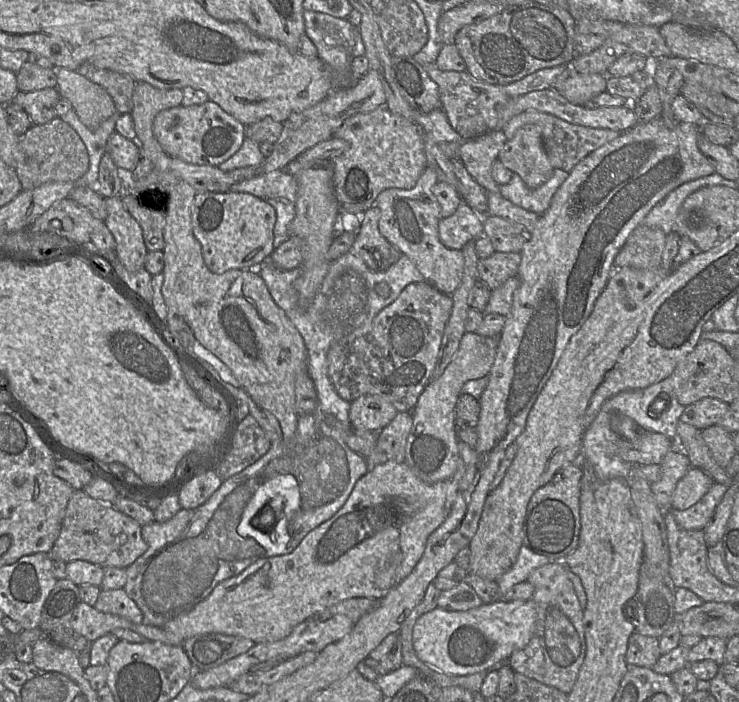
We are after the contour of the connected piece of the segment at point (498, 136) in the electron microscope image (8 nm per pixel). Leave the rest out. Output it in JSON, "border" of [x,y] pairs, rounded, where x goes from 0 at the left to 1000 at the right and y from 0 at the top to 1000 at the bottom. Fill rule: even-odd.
{"border":[[[671,184],[624,204],[621,226],[633,246],[658,272],[675,274],[675,264],[666,252],[666,236],[685,201],[681,187]]]}

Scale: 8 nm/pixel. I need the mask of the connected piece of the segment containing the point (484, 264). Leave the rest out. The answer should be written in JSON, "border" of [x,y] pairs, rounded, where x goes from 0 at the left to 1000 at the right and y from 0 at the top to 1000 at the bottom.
{"border":[[[670,358],[664,365],[647,370],[647,397],[654,400],[663,413],[671,412],[689,396],[700,393],[704,375],[702,359]]]}

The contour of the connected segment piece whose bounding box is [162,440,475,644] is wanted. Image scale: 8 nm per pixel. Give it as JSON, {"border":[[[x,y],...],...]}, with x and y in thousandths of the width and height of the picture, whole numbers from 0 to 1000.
{"border":[[[621,627],[620,630],[620,640],[621,665],[618,671],[610,681],[586,689],[571,685],[548,658],[539,660],[529,655],[499,668],[498,672],[480,688],[478,698],[467,718],[447,739],[421,755],[394,788],[364,795],[353,795],[345,799],[325,818],[298,829],[279,853],[269,858],[254,872],[227,885],[219,895],[223,899],[237,903],[248,913],[265,905],[298,902],[336,909],[344,913],[346,917],[372,915],[388,907],[395,900],[398,893],[401,893],[403,889],[461,856],[484,850],[506,853],[518,852],[529,839],[536,836],[547,823],[549,823],[556,816],[574,788],[579,765],[605,738],[610,722],[618,708],[621,691],[629,677],[631,667],[641,652],[643,644],[643,641],[637,638],[636,634],[624,627]]]}

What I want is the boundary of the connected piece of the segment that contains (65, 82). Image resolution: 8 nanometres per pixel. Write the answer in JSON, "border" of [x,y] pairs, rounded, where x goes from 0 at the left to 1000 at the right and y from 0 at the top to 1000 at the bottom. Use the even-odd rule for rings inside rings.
{"border":[[[76,97],[76,107],[81,138],[96,147],[97,155],[119,184],[131,184],[157,160],[149,135],[138,123],[91,97]]]}

